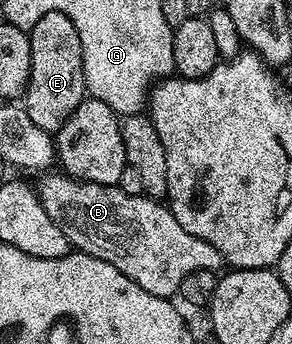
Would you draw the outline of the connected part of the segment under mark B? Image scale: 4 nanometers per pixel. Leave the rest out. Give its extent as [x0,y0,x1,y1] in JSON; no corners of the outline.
[37,171,224,298]

